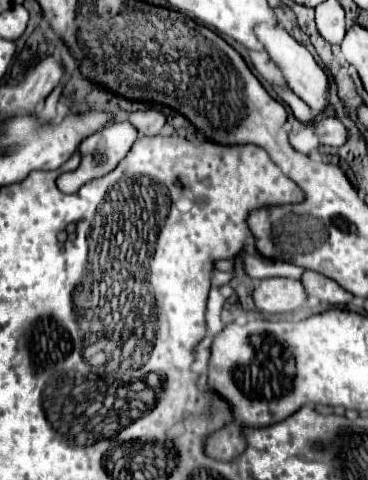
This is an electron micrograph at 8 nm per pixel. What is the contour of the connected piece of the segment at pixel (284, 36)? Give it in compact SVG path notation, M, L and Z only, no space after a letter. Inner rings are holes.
M257 24L255 26L255 36L259 38L259 42L263 44L265 52L269 54L269 58L277 64L277 68L281 70L287 86L305 102L309 104L313 110L321 112L327 104L327 74L321 70L321 66L315 62L315 58L307 52L305 46L301 46L285 28L281 28L279 24Z

